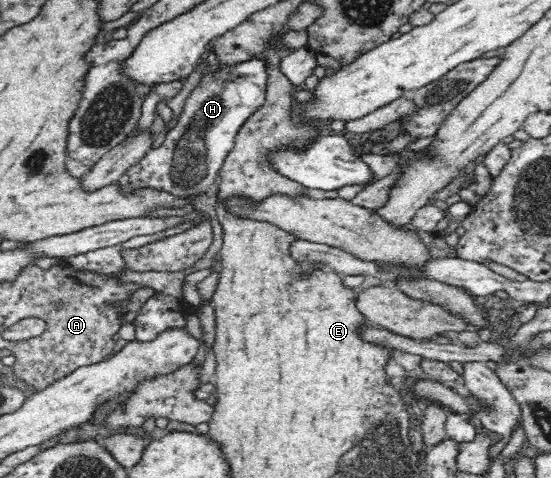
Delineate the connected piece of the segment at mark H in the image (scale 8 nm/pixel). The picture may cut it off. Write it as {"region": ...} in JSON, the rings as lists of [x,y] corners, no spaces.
{"region":[[[251,58],[234,66],[223,66],[214,74],[204,75],[185,99],[178,124],[167,132],[163,145],[147,152],[131,170],[119,177],[117,185],[126,195],[131,195],[137,189],[152,189],[190,201],[183,209],[157,207],[145,216],[166,218],[191,215],[195,211],[193,201],[201,193],[207,193],[211,187],[218,185],[222,164],[233,150],[242,126],[263,105],[267,87],[267,67],[263,58]]]}

